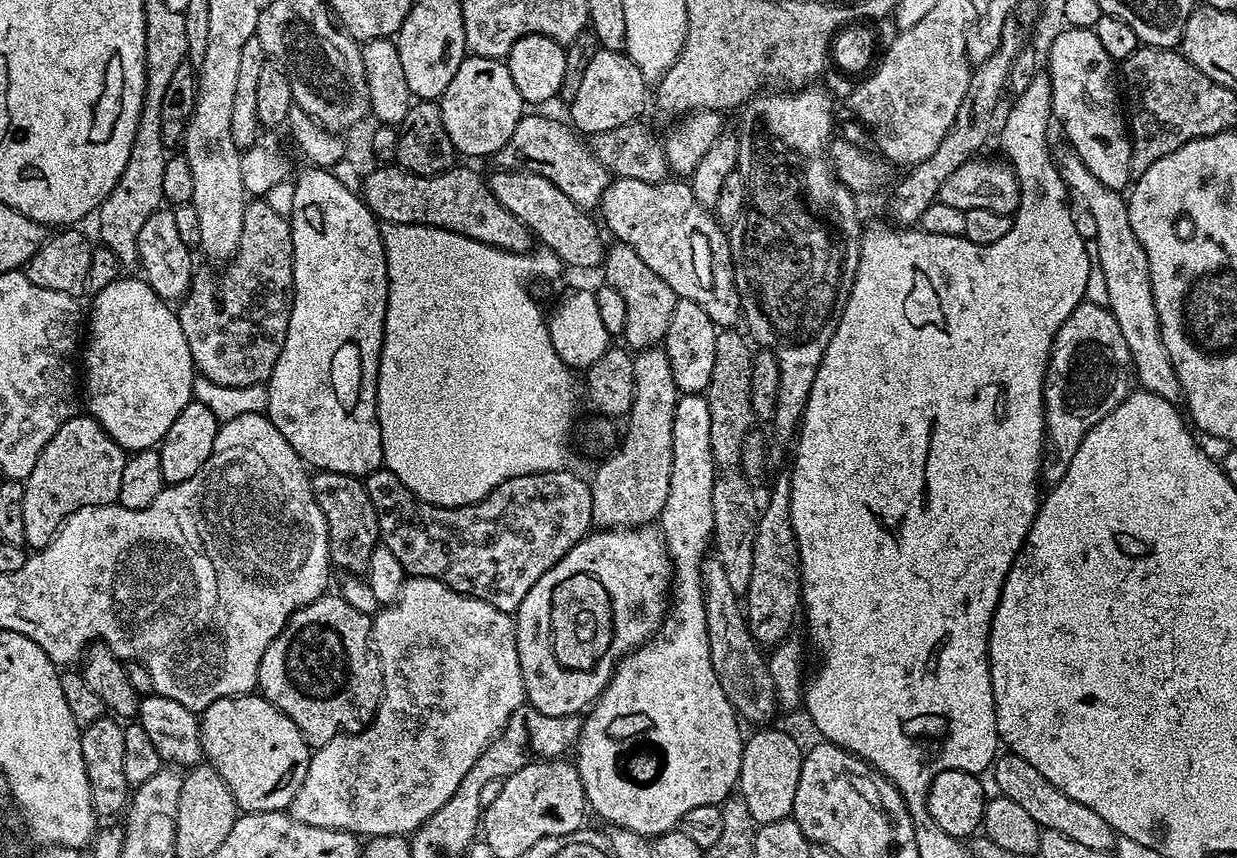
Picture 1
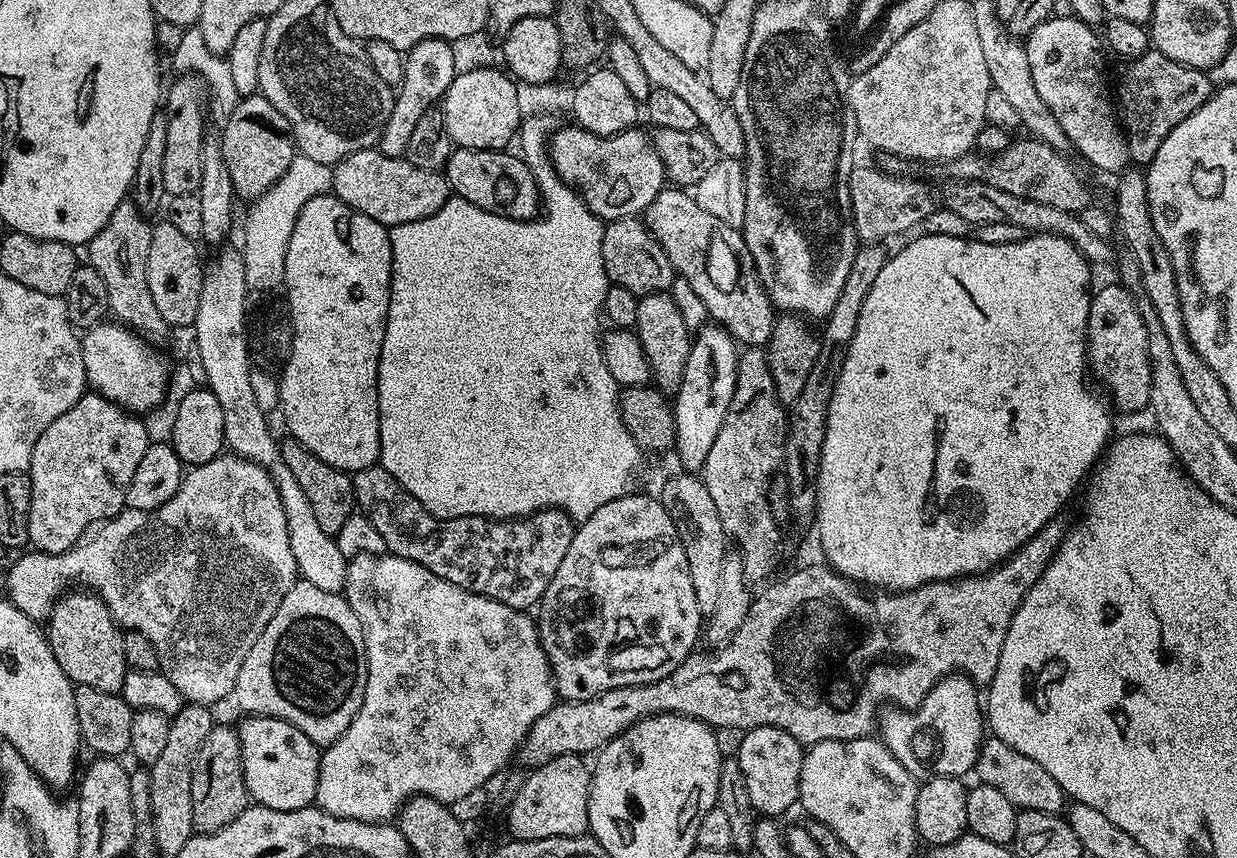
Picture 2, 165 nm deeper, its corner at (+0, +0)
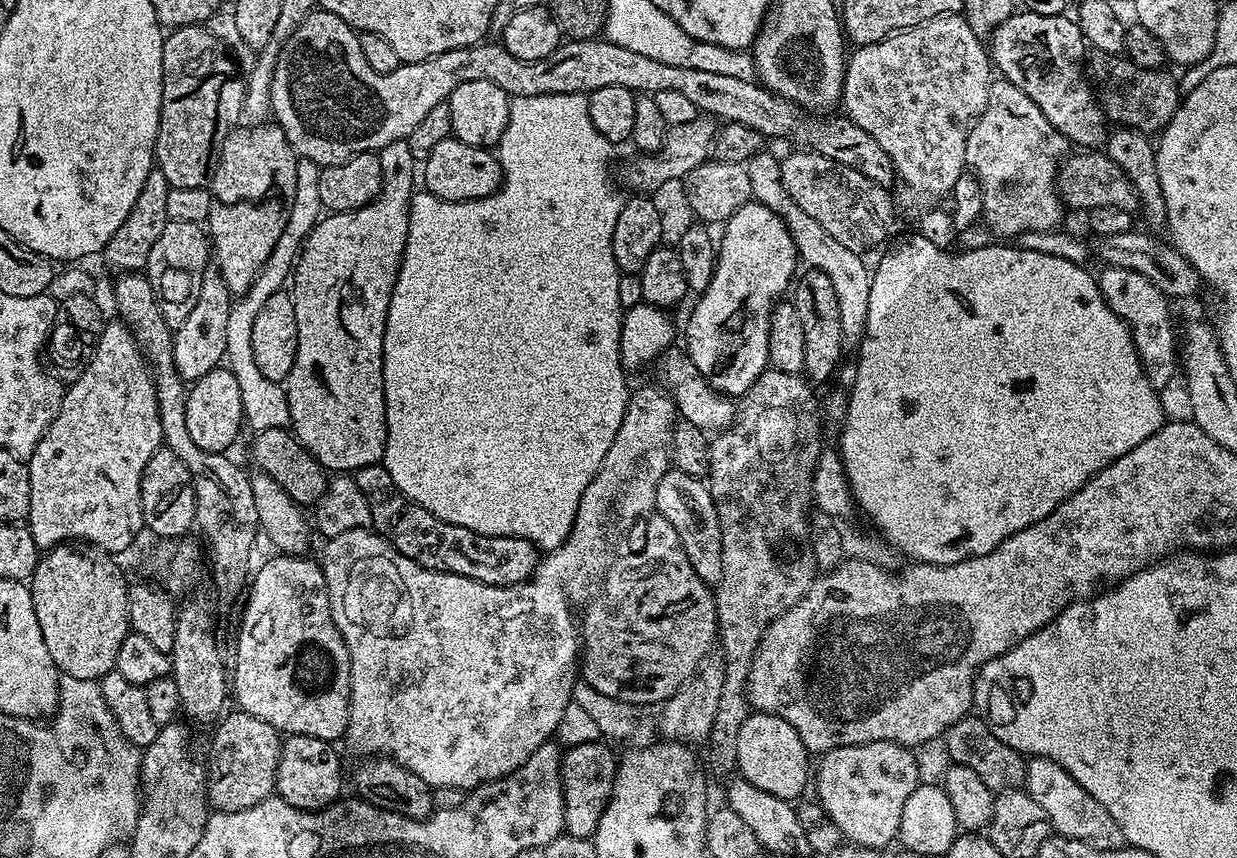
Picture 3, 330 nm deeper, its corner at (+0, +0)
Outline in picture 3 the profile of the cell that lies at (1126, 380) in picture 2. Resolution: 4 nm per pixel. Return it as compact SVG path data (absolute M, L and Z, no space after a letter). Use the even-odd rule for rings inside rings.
M1101 267L1098 272L1098 283L1102 290L1102 298L1126 322L1132 331L1132 340L1140 355L1148 374L1148 381L1157 390L1163 390L1178 372L1178 332L1172 329L1172 312L1168 309L1169 297L1164 295L1150 278L1138 274L1138 270L1122 270L1121 268Z

